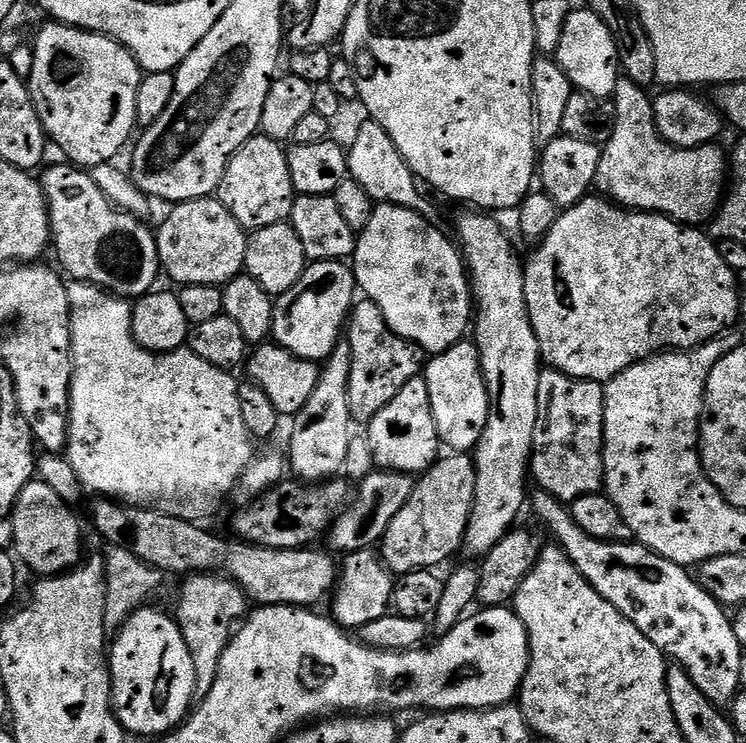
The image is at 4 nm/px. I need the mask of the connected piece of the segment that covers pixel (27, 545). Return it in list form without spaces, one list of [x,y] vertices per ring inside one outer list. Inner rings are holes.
[[[33,478],[22,494],[18,494],[18,502],[12,507],[10,517],[12,544],[19,563],[37,572],[37,577],[61,576],[81,563],[80,524],[72,512],[75,511],[70,505],[62,502],[62,498],[58,498],[58,494],[39,478]]]

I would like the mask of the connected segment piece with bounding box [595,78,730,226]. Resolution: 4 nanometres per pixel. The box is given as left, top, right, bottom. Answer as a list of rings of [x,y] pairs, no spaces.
[[[622,78],[616,84],[614,134],[610,134],[610,138],[602,146],[595,187],[601,188],[599,191],[609,201],[615,202],[625,210],[659,214],[689,226],[703,225],[703,220],[704,223],[711,221],[716,215],[716,210],[720,207],[726,192],[726,173],[730,168],[726,152],[716,148],[720,146],[715,143],[703,144],[701,148],[675,148],[673,144],[665,142],[656,129],[656,119],[652,109],[653,97],[648,95],[645,89],[629,80]]]

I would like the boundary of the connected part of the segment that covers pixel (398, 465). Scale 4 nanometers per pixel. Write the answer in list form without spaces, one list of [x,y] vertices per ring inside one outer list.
[[[423,375],[415,376],[366,425],[366,435],[372,451],[372,463],[377,469],[390,472],[423,474],[436,463],[442,452],[440,435],[430,406],[430,390]]]

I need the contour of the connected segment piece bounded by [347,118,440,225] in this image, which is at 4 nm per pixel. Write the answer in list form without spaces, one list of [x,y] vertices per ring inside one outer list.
[[[369,118],[360,126],[356,140],[348,147],[347,153],[349,177],[358,182],[375,203],[402,206],[414,210],[431,224],[437,225],[440,222],[439,210],[424,198],[407,162],[399,154],[386,130],[382,129],[376,120]]]

